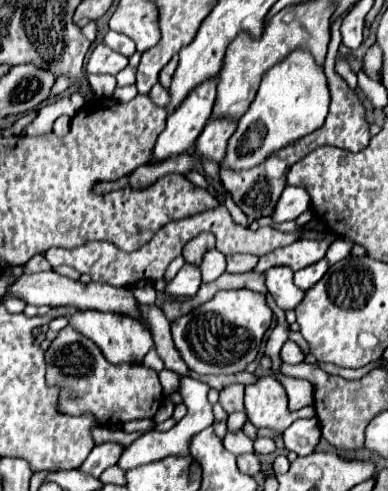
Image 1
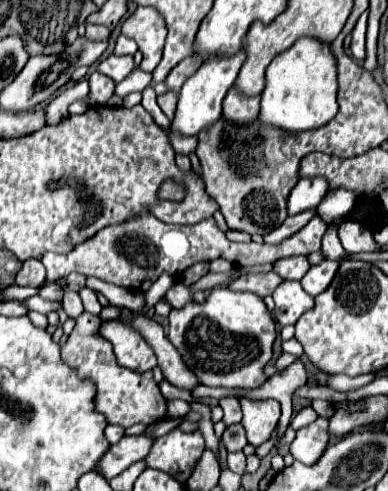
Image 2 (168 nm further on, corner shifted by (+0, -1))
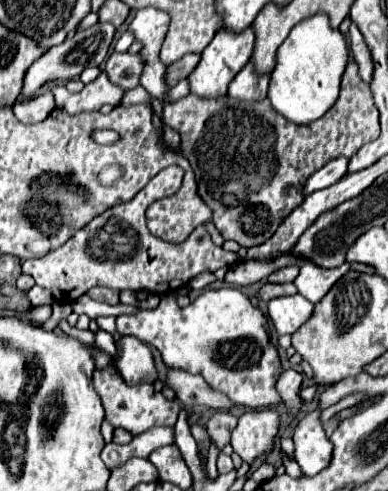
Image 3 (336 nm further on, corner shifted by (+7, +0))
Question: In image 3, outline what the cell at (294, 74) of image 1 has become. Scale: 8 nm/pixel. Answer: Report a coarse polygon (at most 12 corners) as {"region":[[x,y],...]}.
{"region":[[325,13],[277,51],[269,99],[303,125],[339,97],[349,49]]}

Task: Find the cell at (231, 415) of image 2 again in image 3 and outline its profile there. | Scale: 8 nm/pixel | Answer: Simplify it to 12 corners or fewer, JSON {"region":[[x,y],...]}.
{"region":[[217,411],[207,433],[219,451],[229,443],[237,417]]}

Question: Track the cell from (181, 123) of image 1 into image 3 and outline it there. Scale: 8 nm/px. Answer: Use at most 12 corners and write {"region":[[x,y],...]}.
{"region":[[219,29],[189,75],[191,93],[225,95],[255,31]]}

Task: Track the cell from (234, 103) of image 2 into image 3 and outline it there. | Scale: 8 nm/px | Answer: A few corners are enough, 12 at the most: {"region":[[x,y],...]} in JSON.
{"region":[[249,61],[231,81],[229,97],[259,101],[267,97],[269,77]]}

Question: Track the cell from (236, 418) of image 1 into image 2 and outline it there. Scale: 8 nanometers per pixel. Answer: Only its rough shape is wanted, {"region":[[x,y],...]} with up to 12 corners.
{"region":[[232,424],[222,434],[229,453],[246,446],[244,426]]}

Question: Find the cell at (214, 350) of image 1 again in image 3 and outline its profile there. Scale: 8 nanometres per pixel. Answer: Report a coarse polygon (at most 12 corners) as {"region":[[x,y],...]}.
{"region":[[235,287],[119,315],[169,369],[237,405],[281,403],[267,317]]}

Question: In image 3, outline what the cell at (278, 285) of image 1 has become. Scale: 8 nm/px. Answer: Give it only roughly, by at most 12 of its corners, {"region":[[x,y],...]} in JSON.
{"region":[[297,293],[269,301],[279,335],[293,335],[313,303]]}

